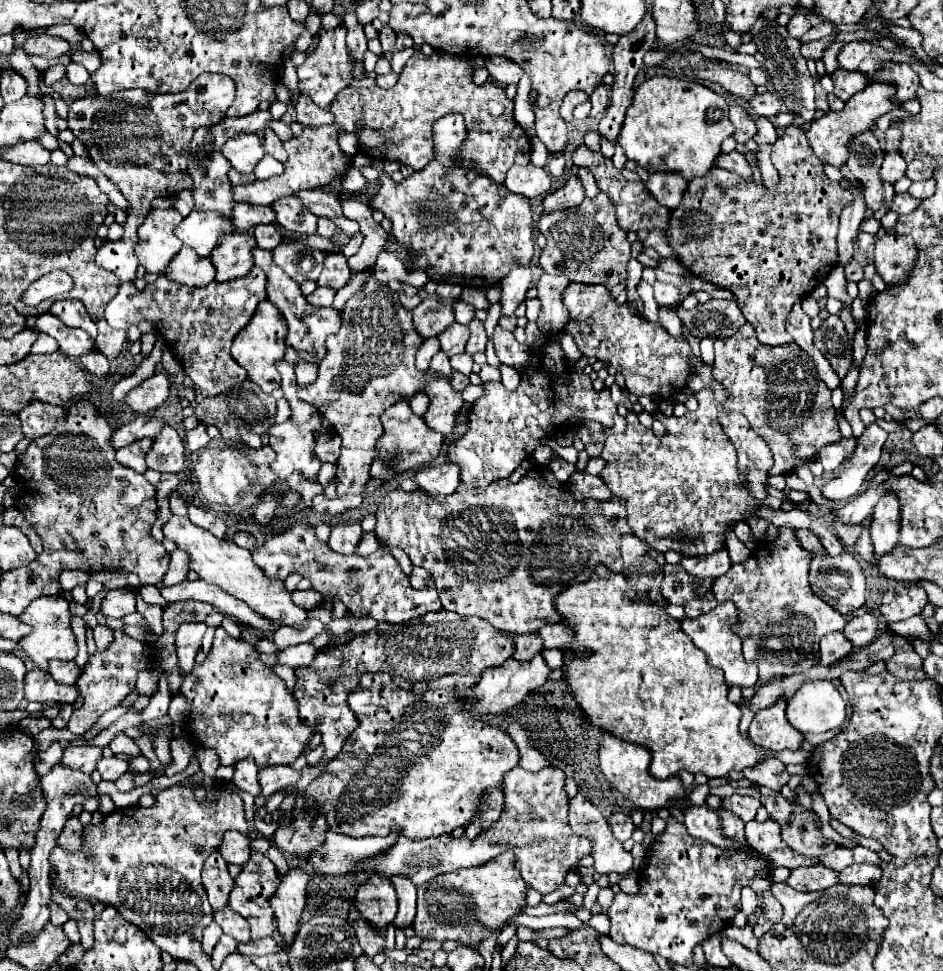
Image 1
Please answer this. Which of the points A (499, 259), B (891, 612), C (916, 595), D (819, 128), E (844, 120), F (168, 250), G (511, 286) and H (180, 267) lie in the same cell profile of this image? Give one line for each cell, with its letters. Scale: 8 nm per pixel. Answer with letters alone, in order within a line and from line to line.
A
B C
D E
F
G
H

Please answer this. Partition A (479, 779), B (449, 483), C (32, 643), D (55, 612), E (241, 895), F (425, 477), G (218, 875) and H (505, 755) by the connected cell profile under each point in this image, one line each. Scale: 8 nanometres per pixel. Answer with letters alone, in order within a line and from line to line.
A H
B F
C D
E
G

